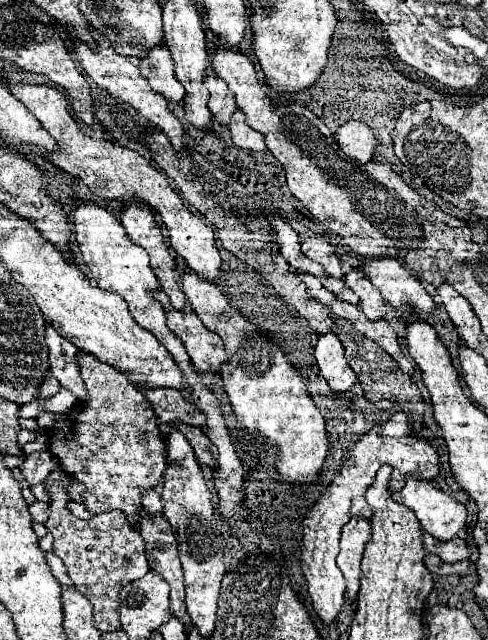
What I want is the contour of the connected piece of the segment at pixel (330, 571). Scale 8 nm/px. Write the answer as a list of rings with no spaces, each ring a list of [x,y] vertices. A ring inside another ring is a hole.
[[[397,412],[391,416],[389,422],[377,424],[365,434],[347,454],[343,460],[341,474],[327,486],[323,496],[315,502],[315,506],[307,512],[307,518],[303,520],[303,554],[301,554],[301,568],[307,578],[309,596],[313,600],[313,608],[317,616],[323,620],[323,624],[337,622],[337,616],[343,606],[343,594],[345,594],[345,578],[335,564],[335,558],[339,554],[339,536],[341,528],[353,518],[361,516],[365,520],[371,518],[371,510],[365,502],[365,492],[373,484],[377,470],[383,464],[389,464],[393,468],[389,476],[389,490],[397,491],[405,485],[407,474],[411,474],[417,480],[433,480],[439,474],[439,460],[435,448],[425,440],[415,440],[411,436],[412,429],[406,414]]]

